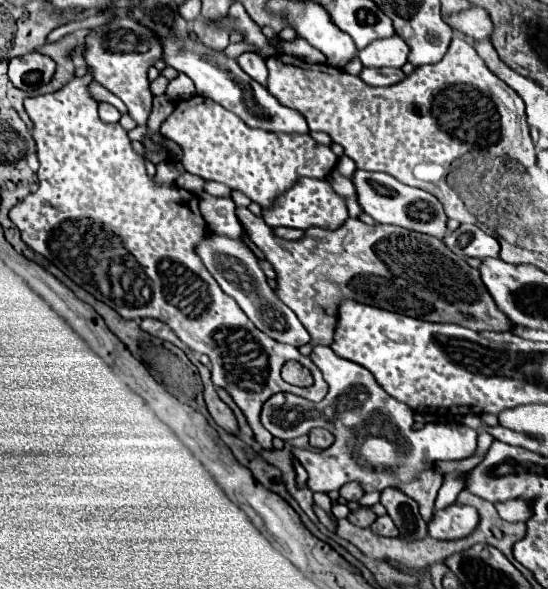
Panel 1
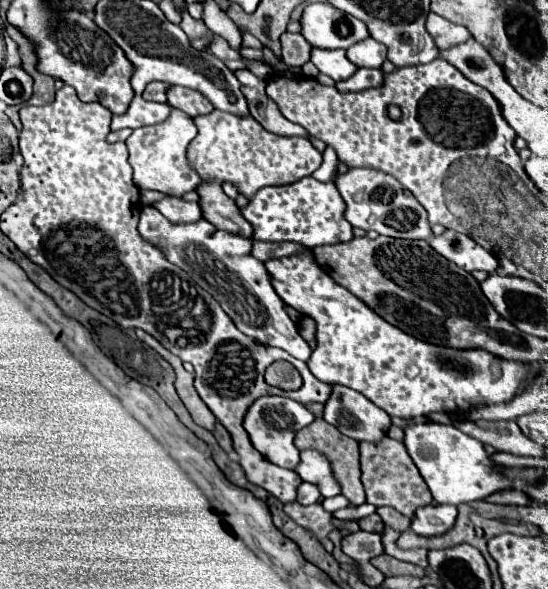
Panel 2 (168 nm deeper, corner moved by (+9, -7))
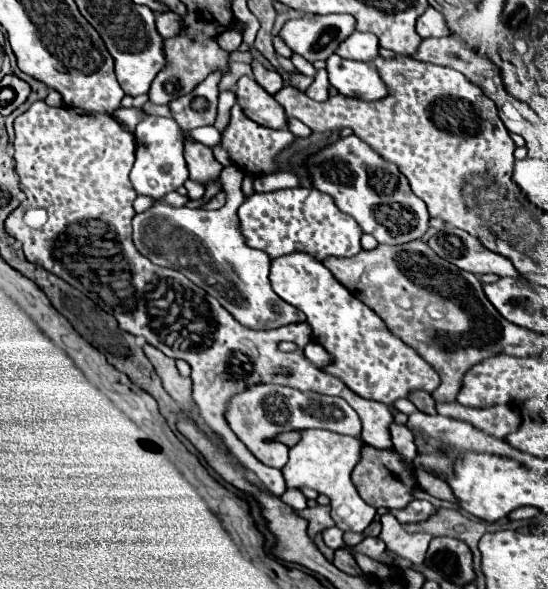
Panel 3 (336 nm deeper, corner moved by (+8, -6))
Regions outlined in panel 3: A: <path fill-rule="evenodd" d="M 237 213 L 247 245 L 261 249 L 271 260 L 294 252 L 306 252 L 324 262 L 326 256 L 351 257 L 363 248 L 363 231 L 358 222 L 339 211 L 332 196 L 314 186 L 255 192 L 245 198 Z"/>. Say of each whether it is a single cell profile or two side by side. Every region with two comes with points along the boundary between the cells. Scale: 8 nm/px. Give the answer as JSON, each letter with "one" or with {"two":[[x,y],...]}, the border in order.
{"A":"one"}

